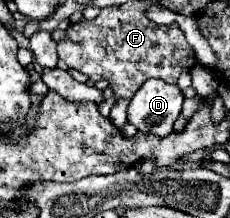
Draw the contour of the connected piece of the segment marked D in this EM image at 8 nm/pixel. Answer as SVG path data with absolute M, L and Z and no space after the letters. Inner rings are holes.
M146 80L128 104L128 122L134 124L142 134L154 134L164 138L172 132L172 124L180 116L182 102L184 102L184 96L178 86L164 84L164 80Z

